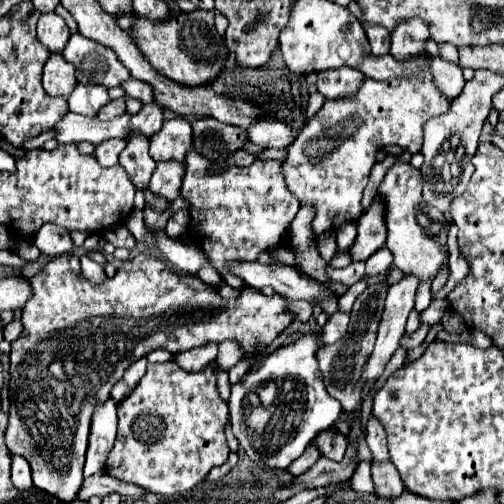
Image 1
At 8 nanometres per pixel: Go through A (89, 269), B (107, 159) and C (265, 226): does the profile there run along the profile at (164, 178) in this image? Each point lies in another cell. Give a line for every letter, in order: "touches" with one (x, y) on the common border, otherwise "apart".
A: apart
B: apart
C: touches (183, 178)

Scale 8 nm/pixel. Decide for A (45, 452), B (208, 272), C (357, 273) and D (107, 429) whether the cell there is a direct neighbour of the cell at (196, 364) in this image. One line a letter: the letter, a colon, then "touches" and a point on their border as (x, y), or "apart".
A: touches (195, 346)
B: apart
C: apart
D: apart

